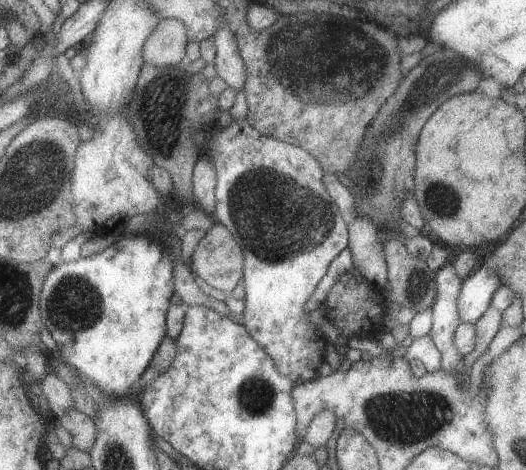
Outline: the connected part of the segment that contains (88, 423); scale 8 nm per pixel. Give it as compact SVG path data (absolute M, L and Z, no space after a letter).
M75 408L65 417L58 419L65 429L72 435L73 446L81 451L92 452L99 439L99 429L95 419L81 409Z

